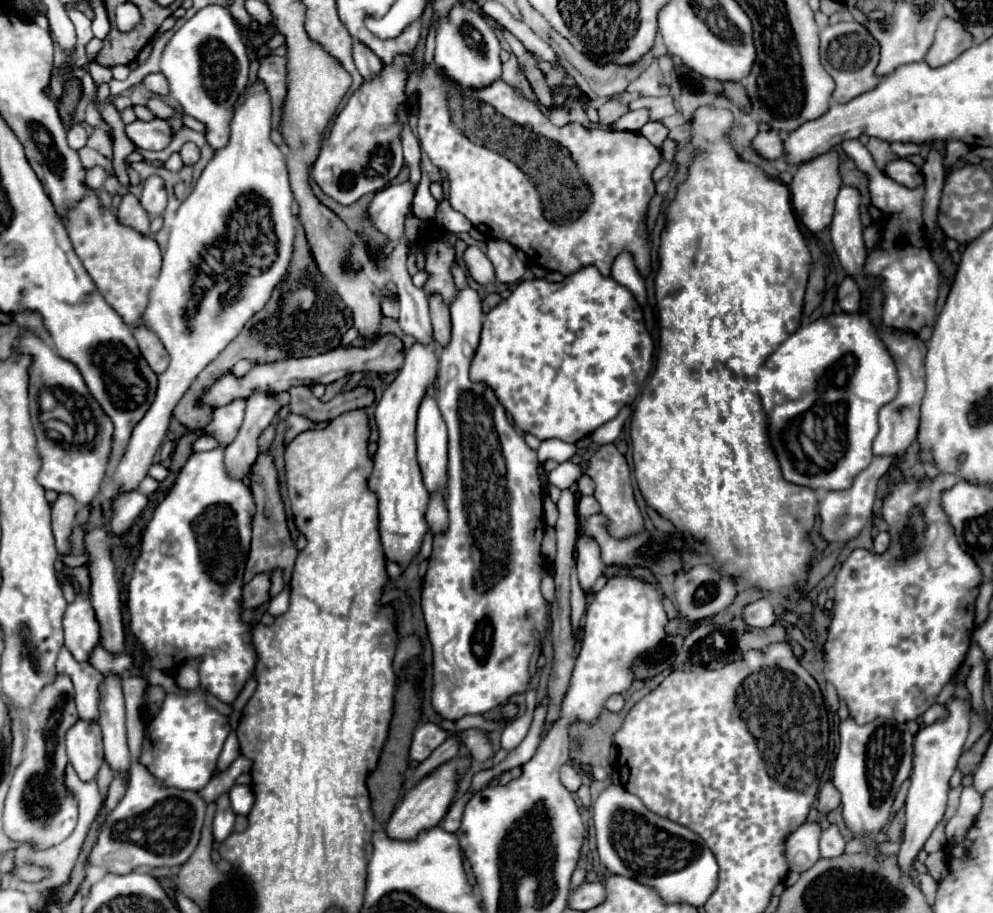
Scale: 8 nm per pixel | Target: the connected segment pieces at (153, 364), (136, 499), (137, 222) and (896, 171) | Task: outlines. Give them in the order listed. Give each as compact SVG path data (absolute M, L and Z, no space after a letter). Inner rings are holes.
M144 325L136 327L132 333L134 333L134 339L136 339L136 343L138 343L144 359L148 361L150 369L154 373L158 373L158 375L164 373L164 369L168 367L170 359L168 359L168 351L164 349L162 341L150 329L144 329Z
M140 491L122 493L122 495L116 497L116 501L112 503L114 515L112 515L112 521L110 521L110 529L112 529L116 535L126 533L146 505L148 505L148 497L142 495Z
M126 193L126 195L122 197L122 203L120 203L120 207L118 207L118 217L120 217L120 221L124 221L126 225L132 225L136 231L148 233L148 227L150 227L148 213L146 213L144 207L140 205L138 197L134 197L132 193Z
M896 159L892 161L888 167L886 167L886 175L890 179L894 179L896 183L908 187L908 189L914 189L918 185L924 183L924 177L922 177L922 171L920 167L916 167L914 163L906 161L906 159Z

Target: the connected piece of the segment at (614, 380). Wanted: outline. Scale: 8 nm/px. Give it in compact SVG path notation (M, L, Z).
M588 265L588 267L582 267L576 273L568 275L560 283L550 283L546 279L520 281L508 299L502 299L494 309L490 309L484 317L480 345L478 345L474 359L472 359L472 365L470 365L470 379L474 383L478 383L478 381L486 383L496 393L496 397L504 405L504 409L512 415L514 425L520 427L524 433L530 433L530 435L538 437L540 441L560 439L566 443L576 443L578 439L594 433L606 421L614 419L624 405L630 405L636 399L640 385L644 383L644 379L648 377L648 373L652 369L652 353L654 353L654 341L652 341L648 329L644 327L642 307L638 305L634 295L626 287L616 283L612 277L600 275L600 271L594 265Z

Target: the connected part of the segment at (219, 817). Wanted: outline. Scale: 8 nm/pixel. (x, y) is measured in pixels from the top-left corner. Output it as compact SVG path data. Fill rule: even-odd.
M222 793L218 799L216 799L216 815L214 815L214 839L216 841L224 841L232 829L234 829L234 819L236 819L236 813L232 811L230 807L230 799L228 799L228 793Z

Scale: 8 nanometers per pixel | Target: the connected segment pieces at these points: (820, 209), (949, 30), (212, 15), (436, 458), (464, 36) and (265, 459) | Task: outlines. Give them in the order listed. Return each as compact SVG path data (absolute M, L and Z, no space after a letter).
M830 149L814 159L810 159L808 163L800 165L794 171L794 179L790 183L790 193L792 193L792 205L800 217L800 221L812 231L818 233L824 227L828 227L832 223L832 215L834 215L834 201L836 195L842 187L842 179L840 179L840 157L836 149Z
M942 17L938 31L936 31L936 39L934 45L930 47L928 55L926 55L926 63L932 67L940 67L946 65L948 61L956 59L960 53L964 53L964 49L968 49L972 45L972 35L964 29L964 25L952 17Z
M222 5L200 9L174 33L162 51L160 71L168 81L168 97L176 101L186 115L206 123L206 137L214 149L222 149L228 143L228 125L248 83L248 65L246 45L228 7Z
M426 395L418 409L416 425L418 463L428 493L446 493L448 483L448 437L440 409L432 395Z
M456 5L448 15L448 21L440 21L436 33L438 49L434 51L434 67L448 79L466 89L484 89L500 77L500 41L494 29L478 13L464 9L464 5Z
M260 453L258 455L258 461L252 467L252 473L250 473L250 489L252 489L254 503L256 503L256 515L254 515L254 521L252 521L254 523L254 535L252 535L250 557L248 557L248 563L246 563L244 583L248 583L252 579L254 571L280 569L282 575L284 575L284 585L288 585L298 551L296 551L296 547L290 539L288 527L286 527L284 505L282 505L282 497L280 497L280 491L278 491L278 475L276 475L270 453Z

